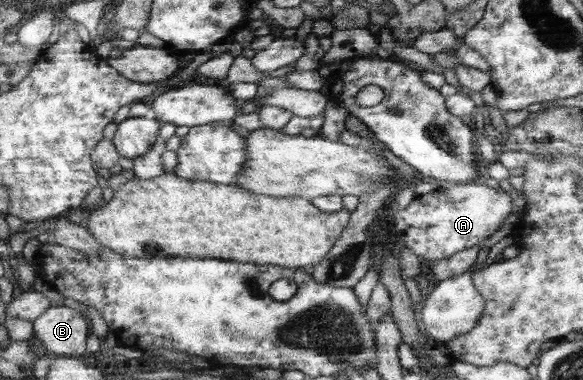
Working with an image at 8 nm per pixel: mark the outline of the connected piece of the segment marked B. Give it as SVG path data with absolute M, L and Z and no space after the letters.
M51 306L34 322L35 336L50 353L88 359L88 317L68 306Z

